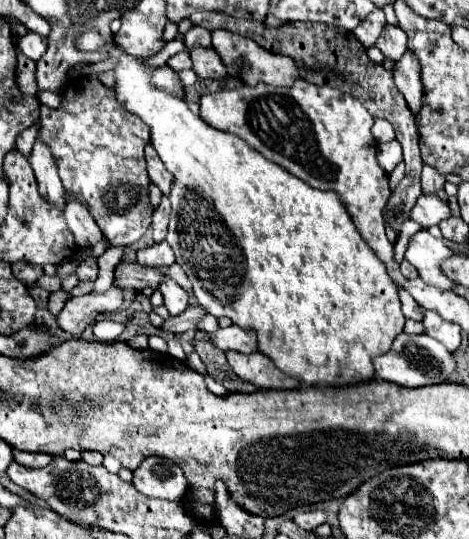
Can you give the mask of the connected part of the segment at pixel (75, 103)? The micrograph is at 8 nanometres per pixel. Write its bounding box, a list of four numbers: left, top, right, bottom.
[37,79,153,245]

